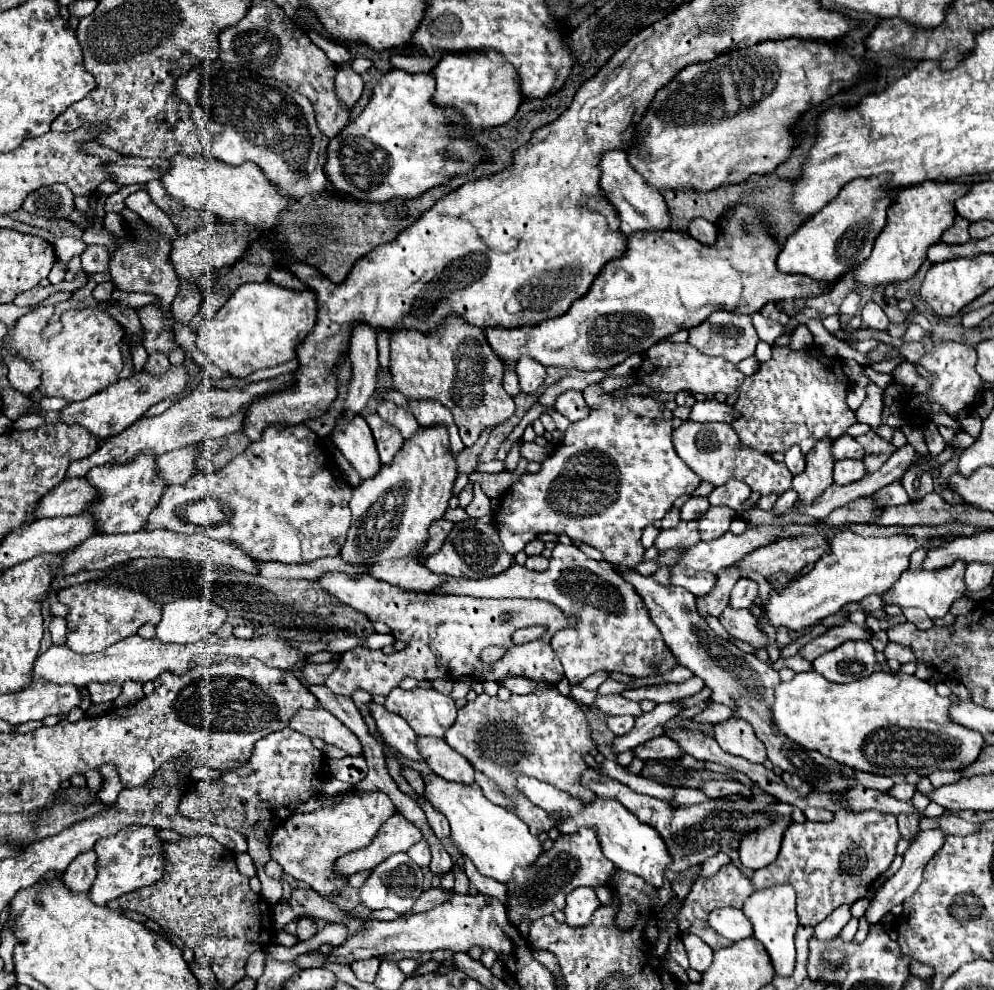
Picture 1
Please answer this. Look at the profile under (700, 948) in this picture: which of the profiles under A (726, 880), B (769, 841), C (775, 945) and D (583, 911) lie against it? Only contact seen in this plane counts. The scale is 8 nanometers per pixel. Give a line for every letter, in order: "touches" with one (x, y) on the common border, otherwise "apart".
A: touches (700, 938)
B: apart
C: apart
D: apart

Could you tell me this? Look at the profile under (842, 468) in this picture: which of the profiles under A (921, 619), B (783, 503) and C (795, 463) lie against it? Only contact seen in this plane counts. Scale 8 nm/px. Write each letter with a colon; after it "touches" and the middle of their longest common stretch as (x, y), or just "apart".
A: apart
B: apart
C: apart

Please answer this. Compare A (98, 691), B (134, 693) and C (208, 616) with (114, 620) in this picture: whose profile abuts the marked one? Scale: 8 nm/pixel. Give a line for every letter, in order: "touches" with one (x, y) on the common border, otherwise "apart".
A: apart
B: apart
C: touches (160, 615)

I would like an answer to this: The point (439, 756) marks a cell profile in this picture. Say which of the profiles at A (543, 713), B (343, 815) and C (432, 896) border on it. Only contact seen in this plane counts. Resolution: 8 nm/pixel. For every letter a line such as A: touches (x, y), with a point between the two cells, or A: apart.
A: touches (459, 753)
B: apart
C: apart

